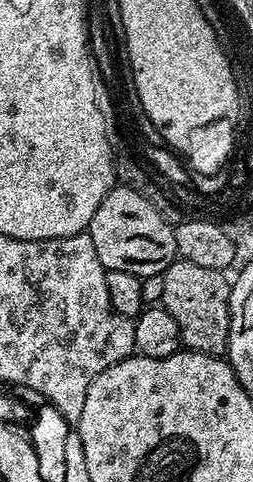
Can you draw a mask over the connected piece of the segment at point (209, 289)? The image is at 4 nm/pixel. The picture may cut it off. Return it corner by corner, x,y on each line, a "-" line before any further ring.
177,258
163,274
163,294
159,304
175,318
181,328
181,343
186,349
221,356
229,347
229,289
224,271
207,270
195,262

